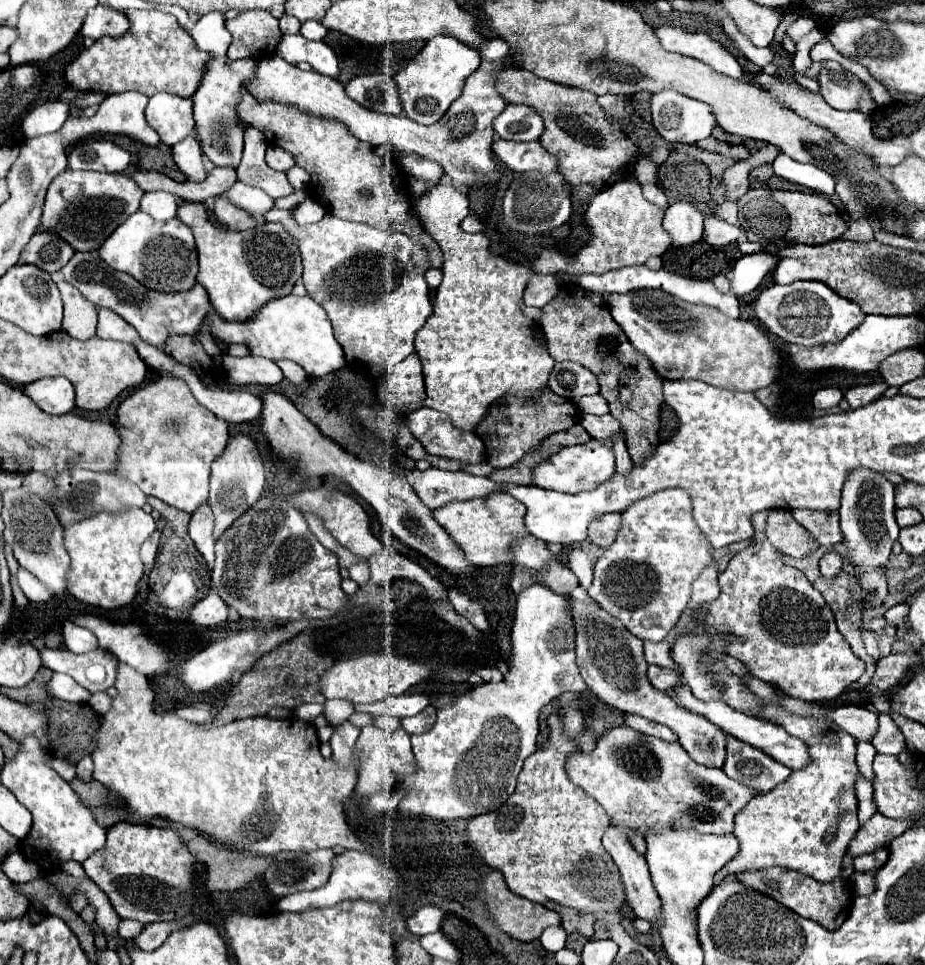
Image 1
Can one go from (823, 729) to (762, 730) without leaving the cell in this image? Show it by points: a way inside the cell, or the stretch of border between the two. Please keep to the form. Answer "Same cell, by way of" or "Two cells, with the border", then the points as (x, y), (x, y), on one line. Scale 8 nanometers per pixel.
Two cells, with the border (763, 718), (782, 726), (791, 736), (795, 736), (795, 738), (802, 740), (806, 744), (810, 756), (809, 764), (805, 768), (792, 771)

